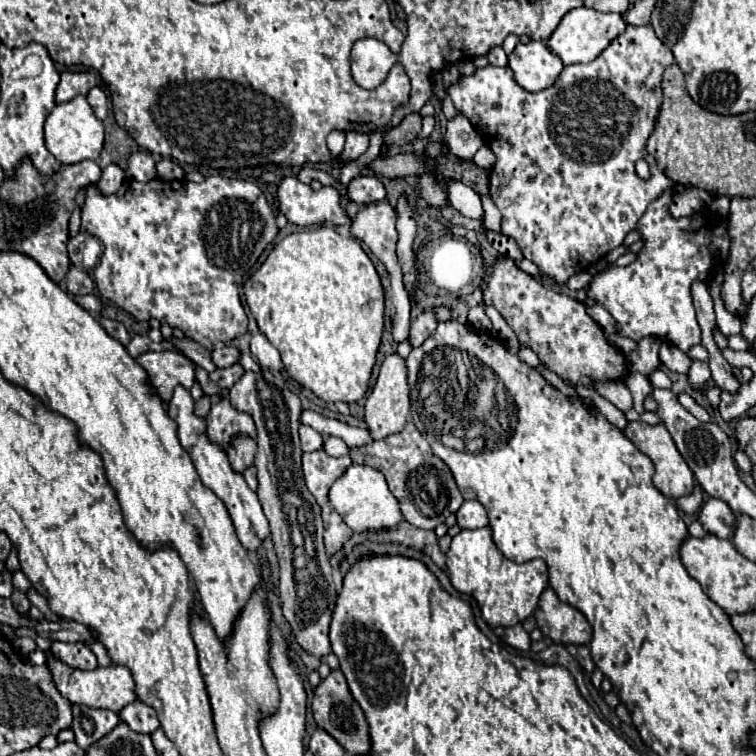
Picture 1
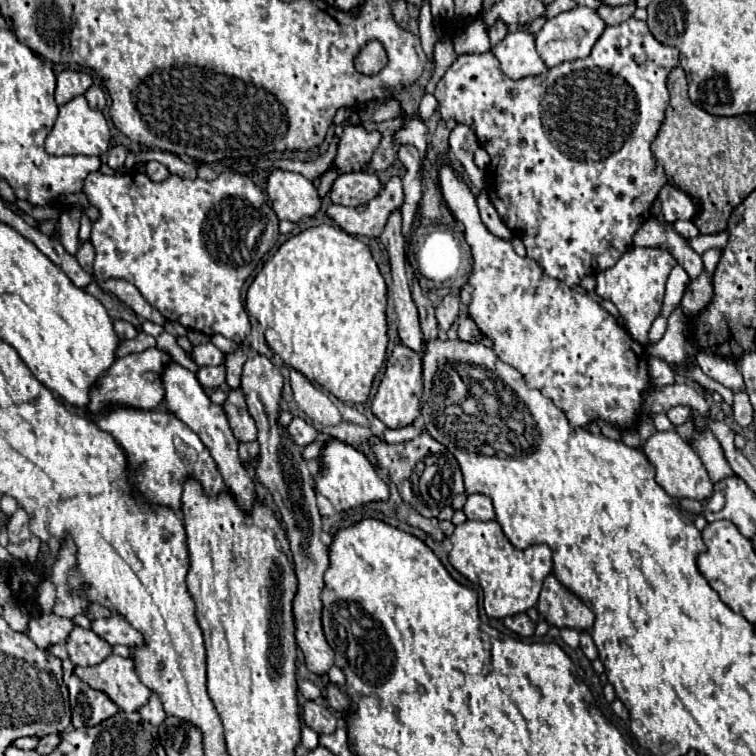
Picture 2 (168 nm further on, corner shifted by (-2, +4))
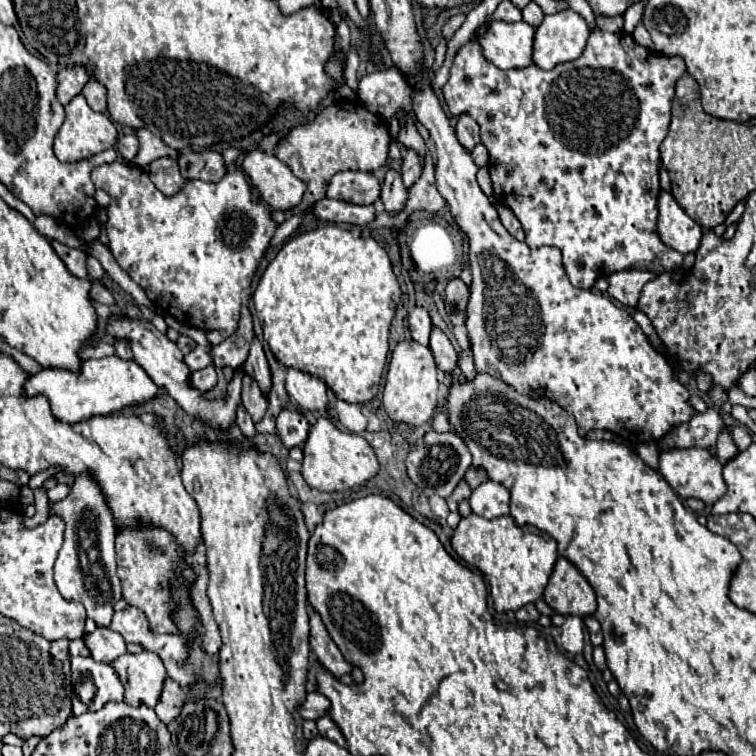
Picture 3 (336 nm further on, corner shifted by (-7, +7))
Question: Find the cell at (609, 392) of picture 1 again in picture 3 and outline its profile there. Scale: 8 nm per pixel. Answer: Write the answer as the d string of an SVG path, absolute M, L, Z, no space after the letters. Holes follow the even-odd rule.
M721 431L719 439L717 439L717 457L721 463L727 463L731 457L735 457L739 451L729 435L729 431Z

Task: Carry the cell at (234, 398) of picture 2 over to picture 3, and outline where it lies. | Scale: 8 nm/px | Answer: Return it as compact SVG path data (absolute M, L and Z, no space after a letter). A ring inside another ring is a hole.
M249 375L243 377L243 393L241 393L241 401L243 401L247 413L249 413L249 415L253 417L253 421L257 423L257 421L263 417L265 409L267 409L267 397L265 397L265 393L259 389L257 381L251 379Z

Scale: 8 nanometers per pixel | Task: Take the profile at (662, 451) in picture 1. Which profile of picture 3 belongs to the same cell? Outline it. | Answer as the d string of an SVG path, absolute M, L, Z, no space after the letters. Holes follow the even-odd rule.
M673 449L673 451L661 451L659 455L659 473L665 477L665 481L685 499L695 497L701 499L705 505L713 505L727 493L727 485L723 485L723 475L721 475L723 465L719 459L711 453L709 449Z

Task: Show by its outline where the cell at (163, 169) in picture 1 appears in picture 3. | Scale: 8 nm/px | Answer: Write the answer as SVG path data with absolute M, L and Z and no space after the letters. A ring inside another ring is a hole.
M213 149L181 153L179 169L185 179L201 179L201 181L211 181L211 183L219 181L227 173L223 155Z

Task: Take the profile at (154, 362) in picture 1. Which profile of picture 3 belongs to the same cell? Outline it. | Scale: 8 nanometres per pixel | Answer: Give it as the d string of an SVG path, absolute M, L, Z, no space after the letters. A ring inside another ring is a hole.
M115 355L103 359L87 359L81 363L79 371L43 369L35 375L29 375L23 385L23 393L27 397L45 395L53 417L67 425L91 419L95 415L109 415L135 403L147 403L155 399L157 389L159 387L149 379L143 367L139 367L133 359L123 361Z

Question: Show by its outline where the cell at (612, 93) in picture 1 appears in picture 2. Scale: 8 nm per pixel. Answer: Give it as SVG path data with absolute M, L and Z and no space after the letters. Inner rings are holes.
M628 18L618 26L608 26L606 32L602 34L602 40L598 40L598 44L592 48L592 54L588 58L562 62L560 66L550 68L546 72L546 78L542 74L542 76L528 76L528 78L514 82L500 70L496 56L492 52L484 52L484 54L458 56L458 60L446 70L446 74L436 84L434 96L440 102L442 118L444 120L454 118L456 122L474 128L480 146L490 154L490 164L484 170L486 182L488 182L486 184L488 198L494 204L494 208L498 210L504 224L512 230L512 234L524 242L528 258L536 260L546 276L556 278L568 286L576 286L584 276L598 274L598 272L610 268L610 264L614 264L614 260L618 260L618 256L622 256L622 252L626 252L630 248L632 234L650 218L652 202L658 198L660 188L664 184L668 184L664 170L658 168L658 162L656 162L654 154L650 152L650 144L656 138L658 128L664 120L664 110L668 106L666 78L674 66L678 66L678 48L658 42L652 36L652 32L648 30L646 22Z

